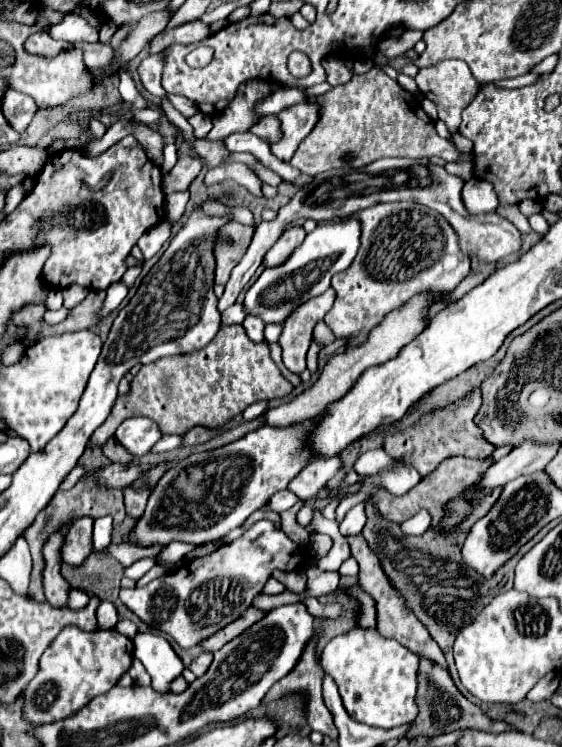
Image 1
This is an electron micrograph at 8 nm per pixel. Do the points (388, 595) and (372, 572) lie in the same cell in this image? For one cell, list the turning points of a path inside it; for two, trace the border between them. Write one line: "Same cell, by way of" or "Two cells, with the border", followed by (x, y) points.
Same cell, by way of (383, 583)

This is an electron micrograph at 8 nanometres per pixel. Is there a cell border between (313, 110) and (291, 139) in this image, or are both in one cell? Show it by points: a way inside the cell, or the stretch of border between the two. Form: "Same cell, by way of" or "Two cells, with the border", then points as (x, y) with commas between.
Same cell, by way of (307, 127)

